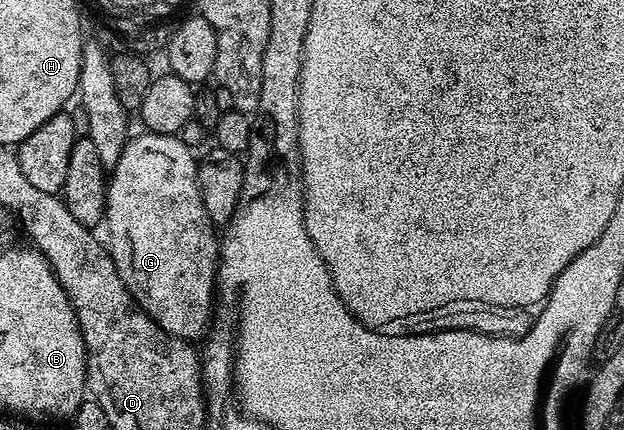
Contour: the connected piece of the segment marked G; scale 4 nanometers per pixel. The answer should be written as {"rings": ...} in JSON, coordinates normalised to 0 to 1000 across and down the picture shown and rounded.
{"rings":[[[226,312],[204,330],[170,430],[173,581],[205,681],[239,742],[284,788],[322,791],[343,721],[353,556],[321,458],[319,372],[285,314]]]}

